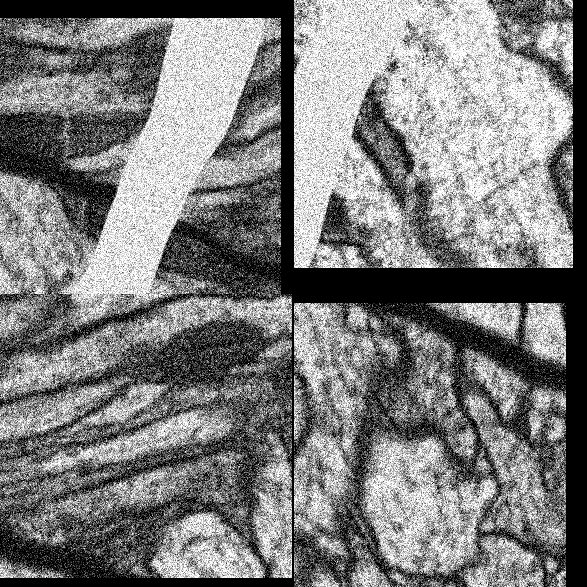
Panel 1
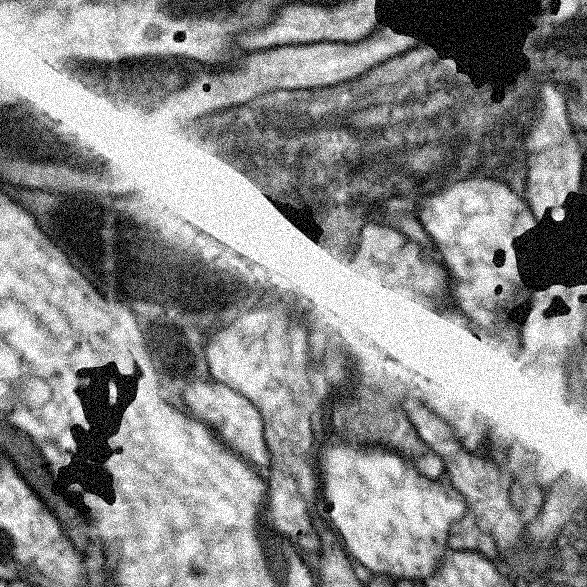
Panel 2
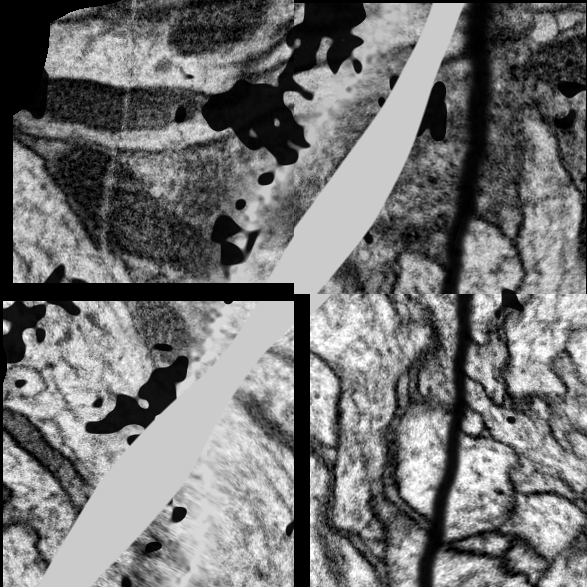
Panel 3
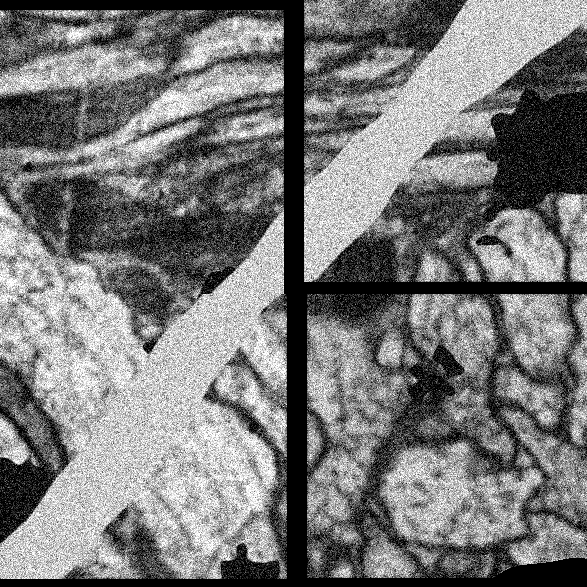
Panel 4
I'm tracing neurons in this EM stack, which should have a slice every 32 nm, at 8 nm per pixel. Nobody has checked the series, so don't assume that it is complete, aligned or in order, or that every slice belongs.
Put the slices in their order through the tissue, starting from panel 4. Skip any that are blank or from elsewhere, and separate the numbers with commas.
4, 1, 2, 3

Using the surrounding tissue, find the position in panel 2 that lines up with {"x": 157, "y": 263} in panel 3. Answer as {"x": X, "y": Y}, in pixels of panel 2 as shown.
{"x": 160, "y": 305}

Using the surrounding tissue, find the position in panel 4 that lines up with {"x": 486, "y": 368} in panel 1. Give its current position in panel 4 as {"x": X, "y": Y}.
{"x": 519, "y": 388}

